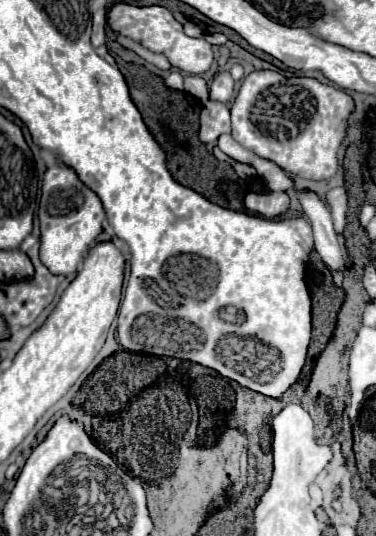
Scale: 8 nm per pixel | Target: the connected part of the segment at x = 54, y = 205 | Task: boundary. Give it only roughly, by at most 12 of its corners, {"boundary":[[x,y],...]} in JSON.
{"boundary":[[56,162],[38,208],[42,264],[76,274],[98,242],[100,198]]}

